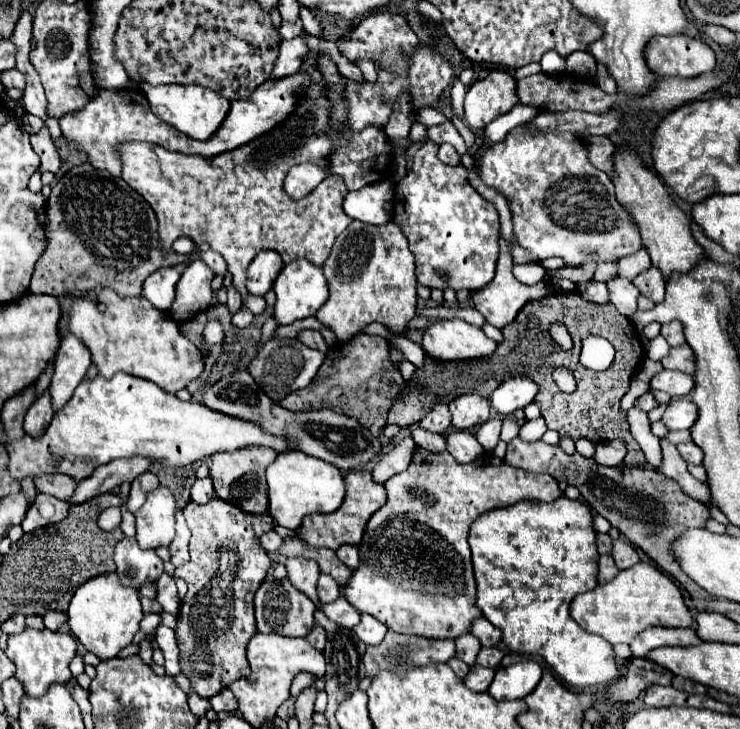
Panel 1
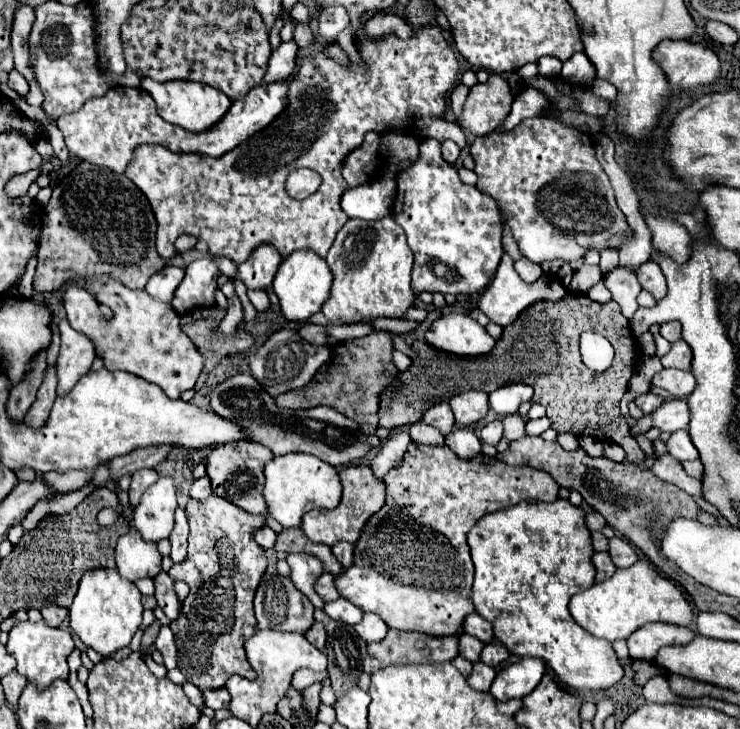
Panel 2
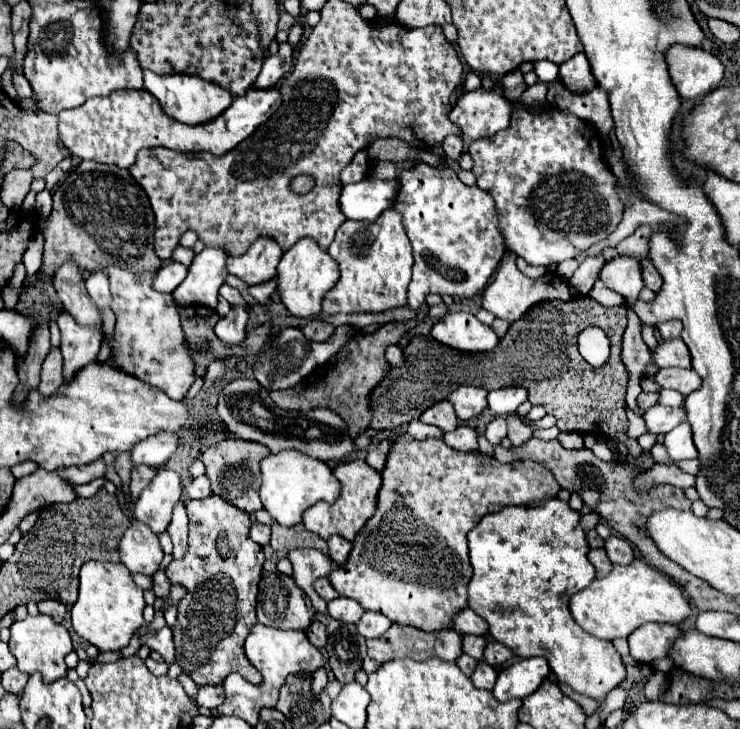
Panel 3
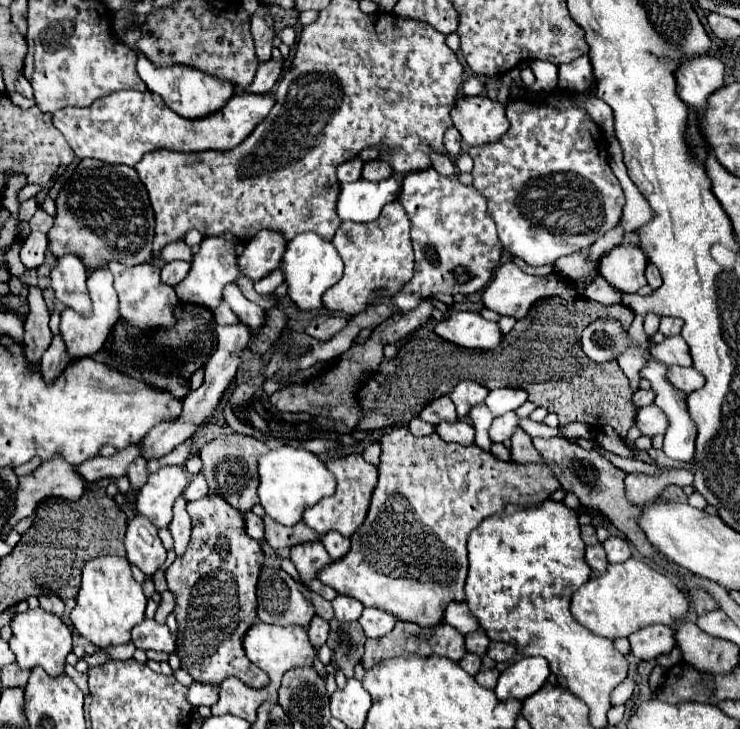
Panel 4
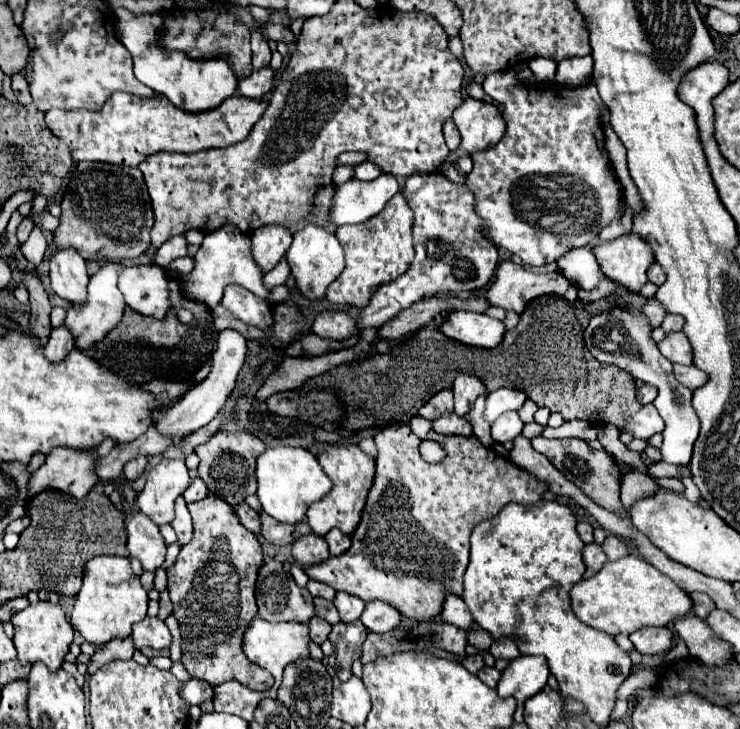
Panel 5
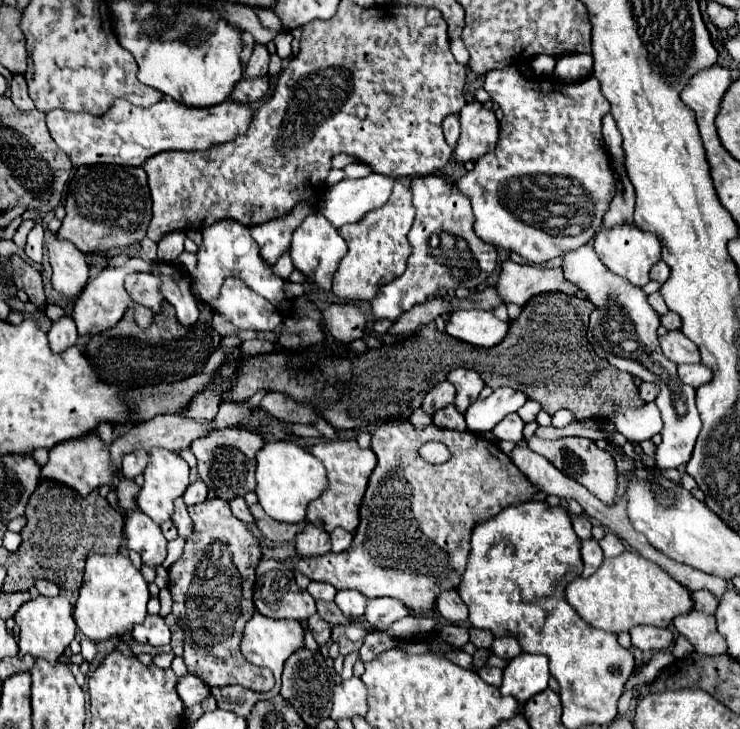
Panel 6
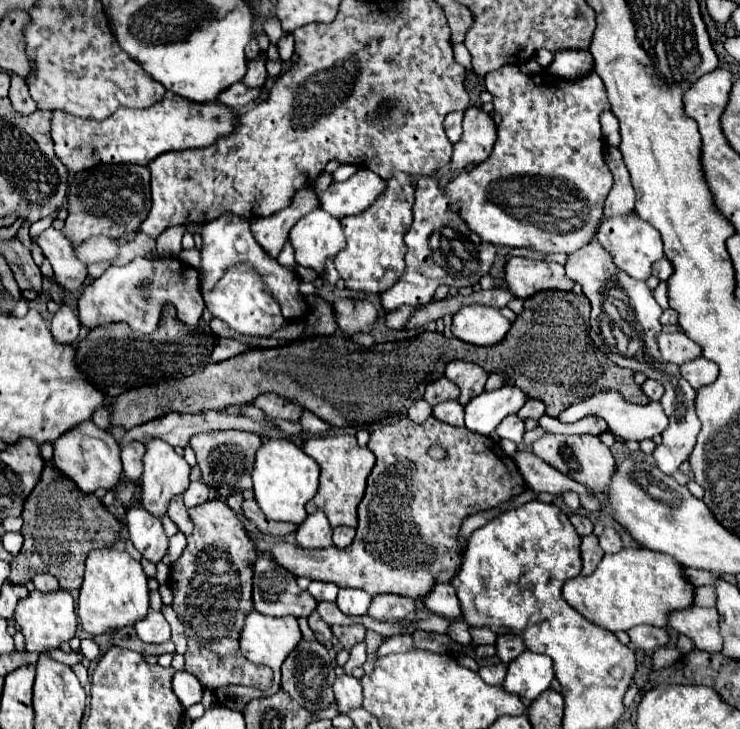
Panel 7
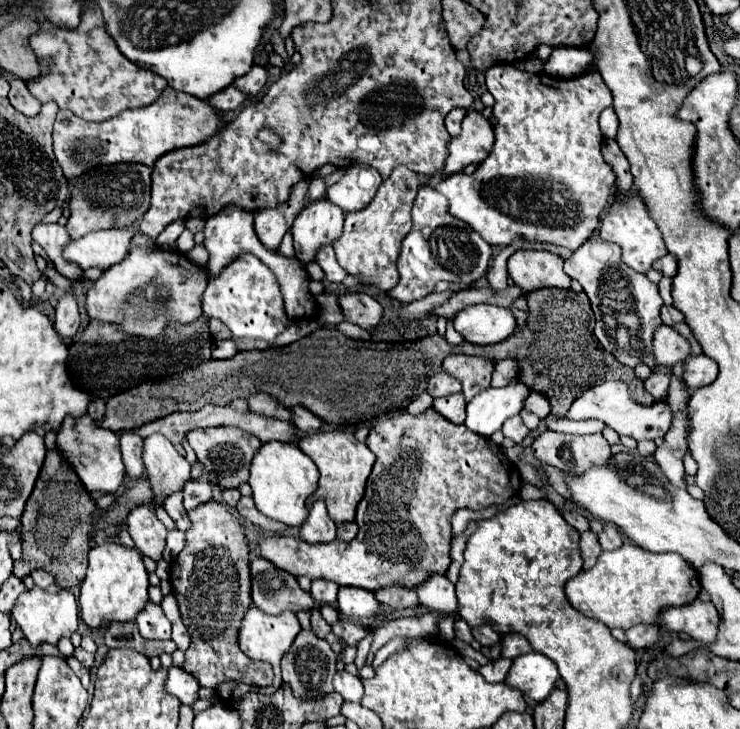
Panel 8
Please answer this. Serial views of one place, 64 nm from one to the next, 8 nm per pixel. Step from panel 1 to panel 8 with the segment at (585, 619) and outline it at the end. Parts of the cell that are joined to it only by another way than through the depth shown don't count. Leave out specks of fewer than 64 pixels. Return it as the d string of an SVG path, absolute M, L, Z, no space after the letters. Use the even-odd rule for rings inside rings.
M632 542L602 552L596 566L582 570L566 582L566 598L578 612L604 622L608 628L622 630L634 624L658 624L658 612L662 608L688 604L698 598L700 590L698 570L680 554L652 554Z

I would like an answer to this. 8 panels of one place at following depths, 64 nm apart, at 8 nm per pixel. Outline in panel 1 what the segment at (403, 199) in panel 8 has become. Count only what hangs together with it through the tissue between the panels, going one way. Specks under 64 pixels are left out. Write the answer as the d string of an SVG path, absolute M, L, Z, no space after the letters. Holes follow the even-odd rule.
M354 220L336 238L332 252L322 268L324 268L324 274L328 280L330 298L318 310L316 318L322 324L330 326L336 332L340 342L350 340L354 334L358 334L358 330L364 324L370 324L370 322L382 322L394 334L406 332L406 322L414 318L418 296L416 296L416 278L414 278L414 254L408 250L408 240L406 240L404 232L400 230L400 226L396 226L394 222L376 226L376 224L364 224L360 220Z

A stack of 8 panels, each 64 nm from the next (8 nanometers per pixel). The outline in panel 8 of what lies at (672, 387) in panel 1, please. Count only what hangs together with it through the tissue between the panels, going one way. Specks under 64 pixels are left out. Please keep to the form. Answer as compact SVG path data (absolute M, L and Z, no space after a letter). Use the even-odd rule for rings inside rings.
M706 354L694 356L686 362L684 366L684 382L688 384L688 388L694 392L702 386L708 386L716 380L716 362L712 358L708 358Z

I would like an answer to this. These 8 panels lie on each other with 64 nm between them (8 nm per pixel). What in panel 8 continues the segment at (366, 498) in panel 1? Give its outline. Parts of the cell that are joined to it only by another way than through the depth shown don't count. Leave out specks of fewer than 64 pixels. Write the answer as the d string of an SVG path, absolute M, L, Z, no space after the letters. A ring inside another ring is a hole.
M330 430L330 432L312 432L306 434L304 438L300 438L298 448L310 456L318 470L320 470L320 482L316 492L308 498L308 508L312 508L312 504L322 498L328 506L328 514L330 518L334 518L334 522L350 522L354 520L356 514L356 506L364 496L364 486L366 480L372 472L374 466L374 454L370 452L370 448L362 442L358 442L354 438L352 432L348 430Z

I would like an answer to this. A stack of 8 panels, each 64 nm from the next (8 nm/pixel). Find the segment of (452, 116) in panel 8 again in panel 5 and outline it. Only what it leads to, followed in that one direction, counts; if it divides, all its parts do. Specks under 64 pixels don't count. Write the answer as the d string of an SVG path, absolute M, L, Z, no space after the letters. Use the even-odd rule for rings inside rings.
M448 118L444 122L444 138L446 138L446 144L448 144L450 150L458 150L458 146L460 146L460 132L458 132L458 128L456 128L452 118Z

